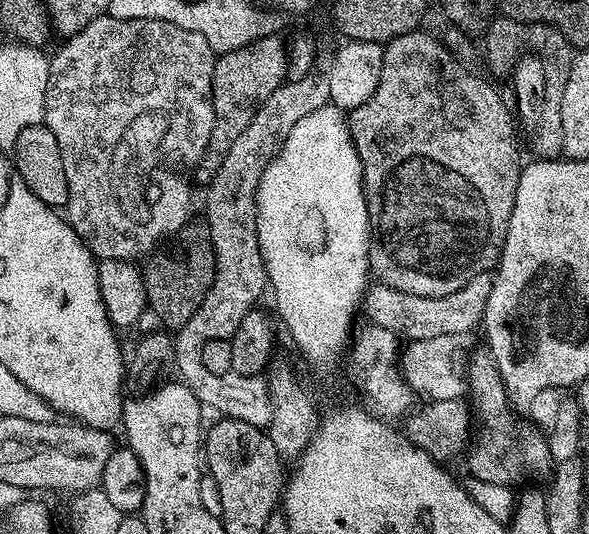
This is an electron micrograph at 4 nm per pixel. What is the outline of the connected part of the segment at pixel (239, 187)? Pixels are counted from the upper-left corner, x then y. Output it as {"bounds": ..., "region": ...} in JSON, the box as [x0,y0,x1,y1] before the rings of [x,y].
{"bounds":[174,63,330,428],"region":[[[322,63],[315,64],[309,73],[295,76],[287,80],[256,111],[252,123],[248,123],[247,129],[240,134],[240,139],[236,139],[228,147],[228,151],[222,157],[222,162],[209,182],[210,190],[206,193],[206,218],[205,224],[210,231],[212,247],[214,248],[214,266],[216,275],[204,303],[192,315],[192,319],[183,329],[177,330],[174,337],[174,359],[176,362],[177,376],[198,396],[203,406],[219,409],[223,418],[234,417],[237,421],[251,423],[258,428],[267,428],[274,414],[274,405],[271,403],[269,394],[269,384],[261,377],[240,376],[238,373],[226,373],[222,375],[212,375],[206,371],[202,362],[202,352],[204,347],[213,340],[229,341],[234,336],[234,332],[244,317],[248,315],[251,309],[259,304],[262,292],[267,292],[268,276],[266,273],[266,264],[262,258],[260,239],[258,238],[258,188],[268,167],[270,160],[282,149],[282,144],[288,139],[292,127],[306,115],[312,115],[320,107],[330,104],[330,92],[328,91],[329,68]]]}

